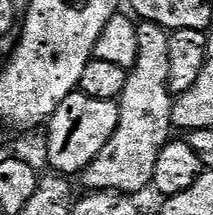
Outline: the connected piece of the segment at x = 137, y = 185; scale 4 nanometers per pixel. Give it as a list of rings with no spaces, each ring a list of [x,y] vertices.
[[[141,23],[138,28],[138,58],[128,74],[126,90],[118,101],[120,121],[118,130],[92,163],[91,187],[109,192],[127,192],[137,194],[156,179],[156,170],[160,166],[160,155],[170,142],[174,132],[172,106],[174,94],[168,85],[170,78],[170,42],[169,29],[159,24]]]

